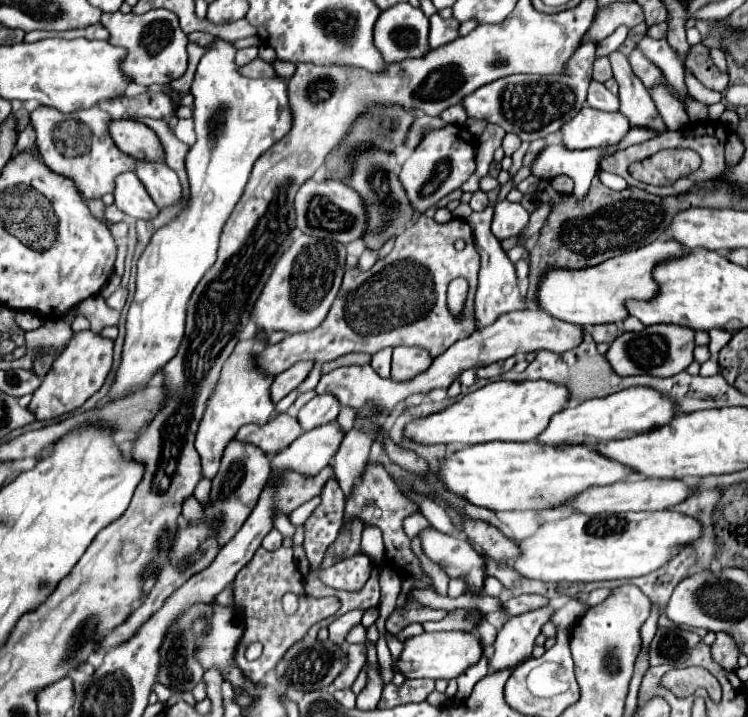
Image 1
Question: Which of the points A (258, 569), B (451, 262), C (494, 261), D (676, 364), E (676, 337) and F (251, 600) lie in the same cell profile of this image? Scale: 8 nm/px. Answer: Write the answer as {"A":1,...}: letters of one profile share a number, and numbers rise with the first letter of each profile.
{"A":1,"B":2,"C":3,"D":4,"E":4,"F":1}

